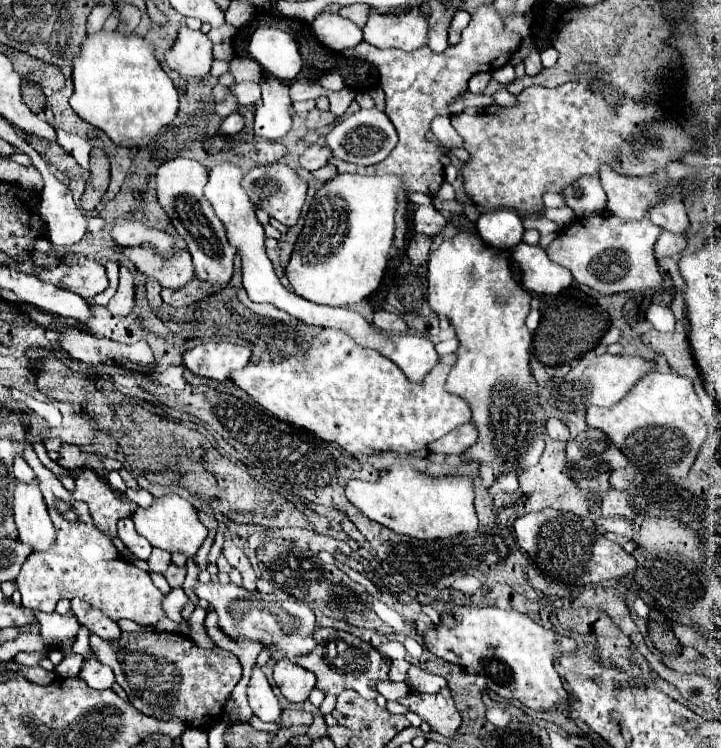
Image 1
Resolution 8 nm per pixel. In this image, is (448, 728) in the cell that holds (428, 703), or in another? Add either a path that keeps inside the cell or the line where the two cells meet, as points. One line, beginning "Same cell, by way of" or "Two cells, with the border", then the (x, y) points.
Same cell, by way of (436, 717)

